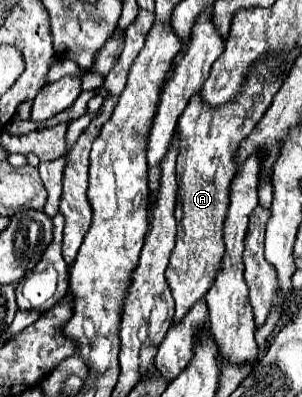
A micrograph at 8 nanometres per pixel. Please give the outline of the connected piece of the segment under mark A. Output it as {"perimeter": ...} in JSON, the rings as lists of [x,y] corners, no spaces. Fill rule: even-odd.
{"perimeter":[[[260,57],[244,82],[240,91],[240,105],[232,109],[208,109],[208,105],[200,105],[200,95],[192,99],[192,105],[184,109],[180,121],[178,121],[178,195],[176,195],[176,249],[172,251],[170,265],[166,269],[166,281],[170,285],[176,311],[174,321],[180,323],[182,317],[190,311],[190,307],[200,301],[208,289],[212,287],[224,259],[224,241],[222,241],[222,229],[224,219],[228,211],[228,195],[230,195],[230,183],[236,173],[236,165],[232,165],[236,157],[236,149],[240,141],[244,141],[256,123],[262,119],[266,109],[272,103],[272,97],[280,89],[283,79],[278,77],[280,71],[280,57]],[[216,173],[220,173],[220,183],[216,179]]]}

